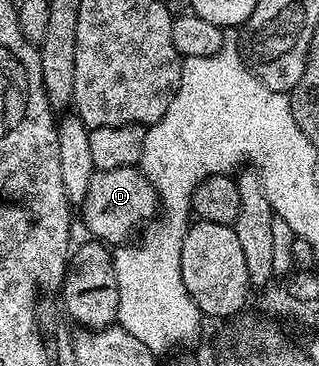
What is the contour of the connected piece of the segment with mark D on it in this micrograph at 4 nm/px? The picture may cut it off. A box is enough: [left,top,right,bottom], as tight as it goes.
[80,167,160,246]

